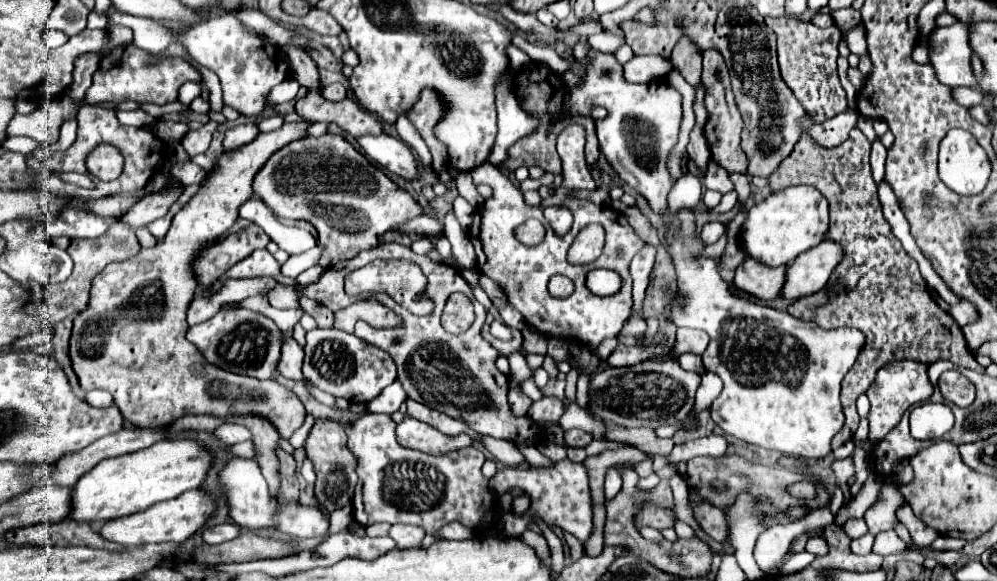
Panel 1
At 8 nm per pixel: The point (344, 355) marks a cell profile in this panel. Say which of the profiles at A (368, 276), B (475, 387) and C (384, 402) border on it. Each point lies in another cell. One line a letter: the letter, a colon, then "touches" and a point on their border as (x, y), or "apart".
A: apart
B: touches (380, 349)
C: touches (381, 391)

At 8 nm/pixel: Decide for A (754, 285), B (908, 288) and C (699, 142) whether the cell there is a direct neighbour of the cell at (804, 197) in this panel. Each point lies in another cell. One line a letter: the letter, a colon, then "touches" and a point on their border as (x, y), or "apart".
A: touches (763, 263)
B: touches (820, 193)
C: apart

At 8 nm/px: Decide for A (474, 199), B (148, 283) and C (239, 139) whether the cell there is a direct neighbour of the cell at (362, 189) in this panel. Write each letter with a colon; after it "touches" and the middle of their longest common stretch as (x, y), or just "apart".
A: apart
B: touches (268, 159)
C: apart

